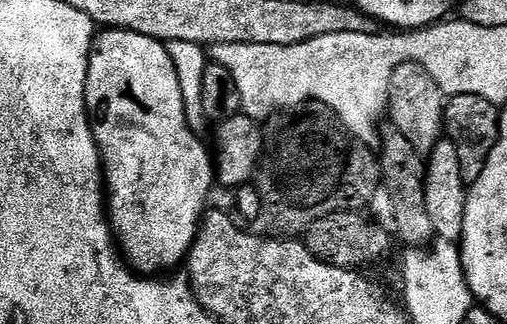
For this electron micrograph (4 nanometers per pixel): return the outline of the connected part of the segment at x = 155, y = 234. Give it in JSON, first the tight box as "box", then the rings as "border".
{"box":[86,29,216,277],"border":[[[106,29],[95,34],[94,46],[90,48],[90,64],[88,65],[88,77],[86,78],[86,112],[90,115],[90,128],[94,134],[94,140],[98,146],[98,153],[102,156],[102,170],[104,172],[104,187],[108,192],[108,222],[116,236],[116,242],[127,264],[137,274],[147,277],[166,273],[169,267],[174,267],[183,262],[189,256],[190,247],[194,244],[194,238],[198,232],[198,225],[202,222],[204,212],[207,210],[206,198],[210,190],[216,187],[216,172],[211,152],[201,143],[199,132],[190,128],[190,122],[186,116],[184,97],[186,92],[180,85],[181,74],[179,65],[171,48],[161,39],[144,37],[135,31],[120,31]]]}

